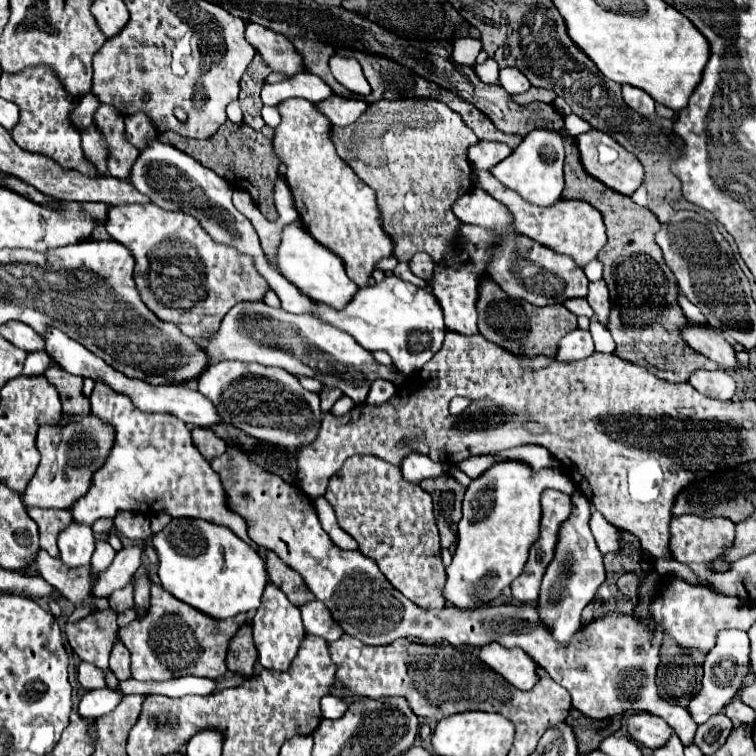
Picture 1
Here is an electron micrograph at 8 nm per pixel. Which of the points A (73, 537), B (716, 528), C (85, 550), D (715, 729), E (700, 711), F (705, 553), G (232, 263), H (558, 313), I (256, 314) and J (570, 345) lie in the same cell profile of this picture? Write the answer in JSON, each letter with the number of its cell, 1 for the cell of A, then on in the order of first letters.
{"A":1,"B":2,"C":1,"D":3,"E":4,"F":2,"G":5,"H":6,"I":7,"J":8}

